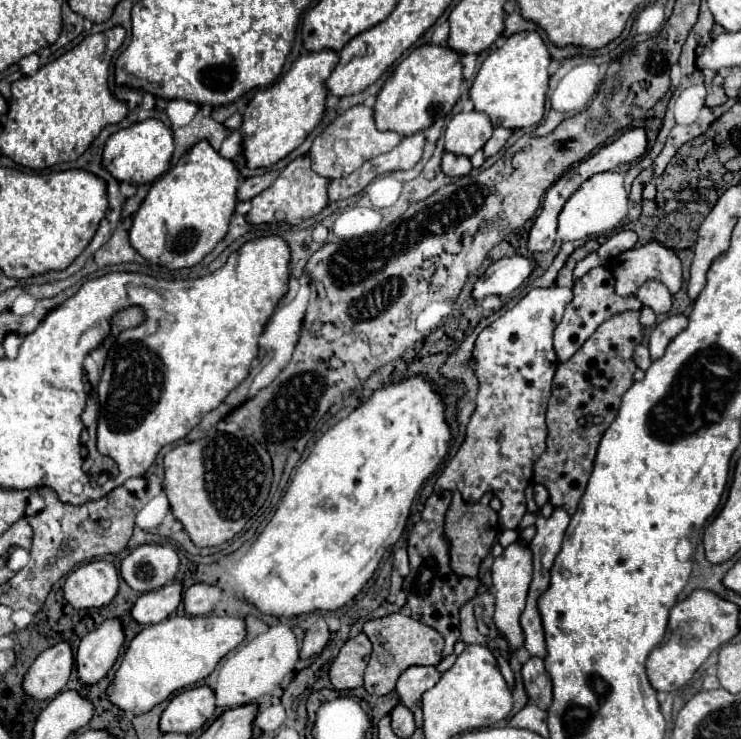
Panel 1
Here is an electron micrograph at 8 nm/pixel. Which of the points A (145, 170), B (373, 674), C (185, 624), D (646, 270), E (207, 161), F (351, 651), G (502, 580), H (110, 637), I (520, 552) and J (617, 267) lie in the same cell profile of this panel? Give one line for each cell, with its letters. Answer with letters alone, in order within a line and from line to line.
A
B
C
D J
E
F
G I
H

